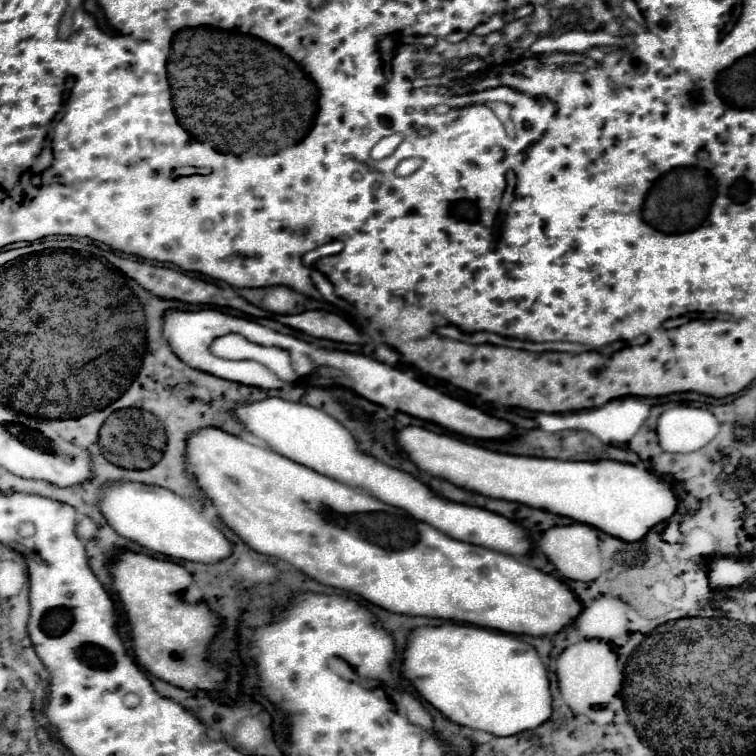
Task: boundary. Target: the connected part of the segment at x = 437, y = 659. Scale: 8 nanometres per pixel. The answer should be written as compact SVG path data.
M458 623L416 627L406 639L400 673L448 721L498 737L536 729L552 713L546 667L530 643L508 633Z

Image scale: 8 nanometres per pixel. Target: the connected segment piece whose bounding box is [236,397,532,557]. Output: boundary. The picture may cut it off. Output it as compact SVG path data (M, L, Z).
M268 397L252 405L236 407L236 417L246 427L246 431L264 439L272 451L320 475L346 483L350 487L364 487L376 499L388 505L396 505L398 509L404 509L408 515L440 529L442 533L448 533L450 537L456 537L460 541L468 541L474 545L482 545L488 549L496 549L508 555L518 555L518 557L524 557L532 547L526 531L518 523L480 507L468 507L468 505L444 501L438 495L434 495L430 487L422 483L420 479L400 469L388 467L370 455L360 453L354 435L322 409L316 409L304 403L292 403L278 397Z

